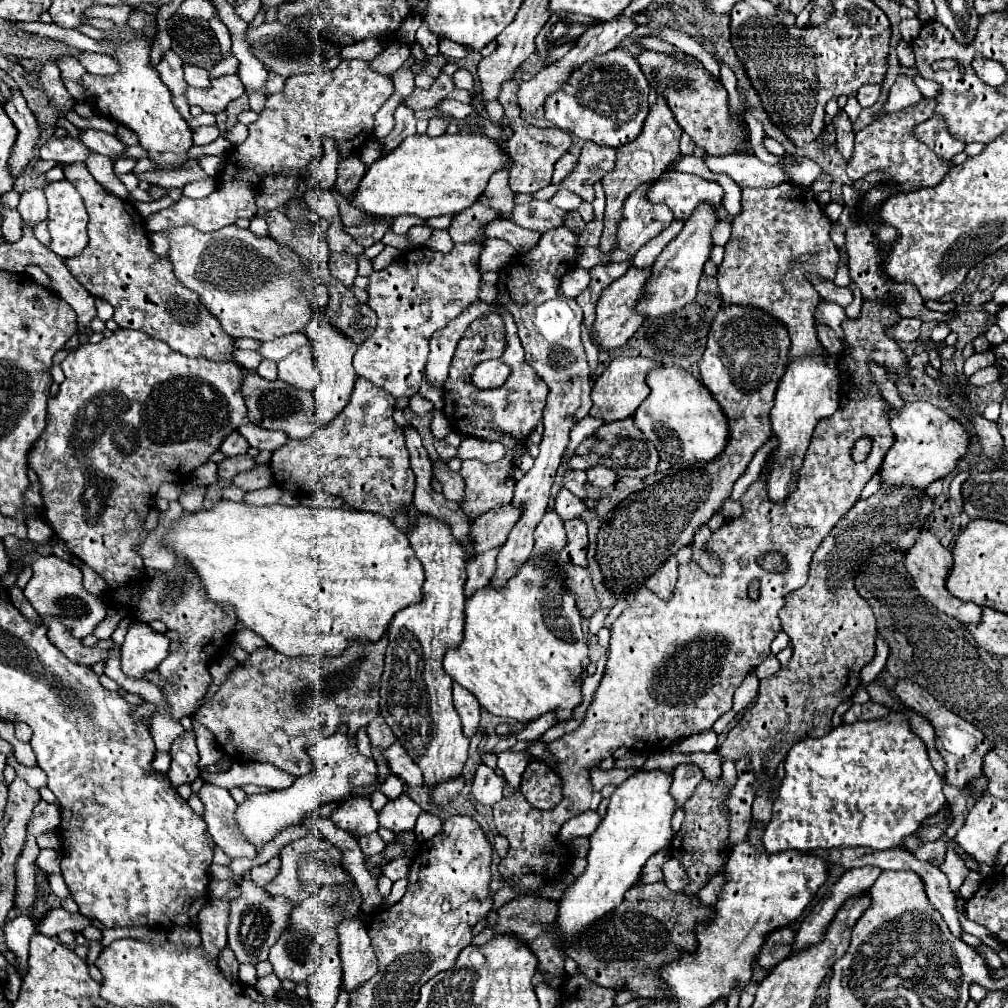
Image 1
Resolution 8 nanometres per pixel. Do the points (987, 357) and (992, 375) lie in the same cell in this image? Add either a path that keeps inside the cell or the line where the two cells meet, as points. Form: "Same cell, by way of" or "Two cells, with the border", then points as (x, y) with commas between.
Two cells, with the border (969, 386), (969, 379), (976, 372), (978, 372), (978, 370), (994, 365)

